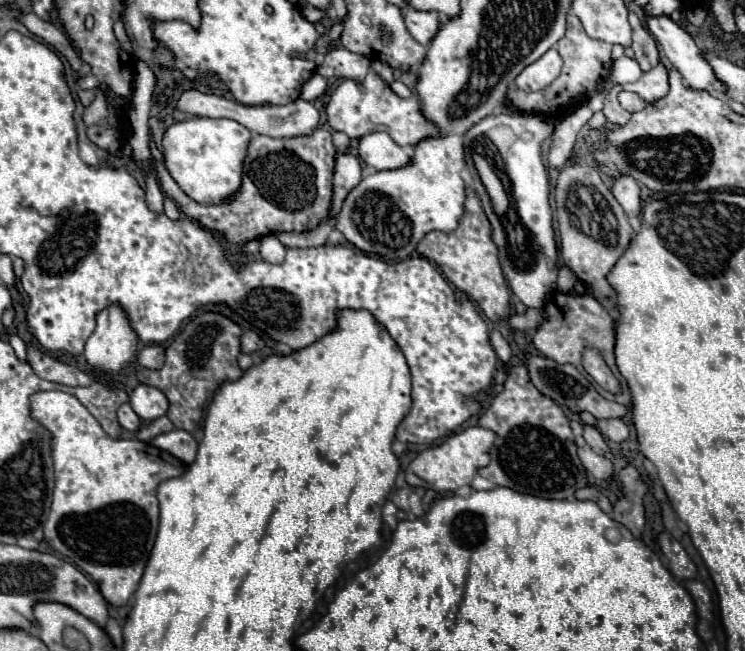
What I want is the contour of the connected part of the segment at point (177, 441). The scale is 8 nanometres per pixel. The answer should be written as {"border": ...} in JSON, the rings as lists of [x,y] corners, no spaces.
{"border":[[[173,429],[169,433],[157,435],[151,441],[151,445],[157,447],[157,449],[161,449],[161,451],[171,453],[173,457],[181,459],[187,465],[191,465],[195,461],[195,457],[197,457],[197,441],[193,439],[191,433],[181,431],[181,429]]]}

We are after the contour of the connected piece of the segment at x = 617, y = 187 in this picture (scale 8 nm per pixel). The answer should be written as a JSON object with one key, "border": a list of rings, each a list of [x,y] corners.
{"border":[[[623,175],[613,181],[613,195],[623,207],[623,211],[629,217],[639,217],[641,215],[641,197],[639,197],[639,185],[635,183],[633,177]]]}

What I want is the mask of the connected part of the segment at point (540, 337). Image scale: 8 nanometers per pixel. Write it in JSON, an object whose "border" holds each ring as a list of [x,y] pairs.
{"border":[[[553,293],[551,299],[545,305],[545,317],[547,321],[537,329],[535,337],[533,337],[533,345],[549,359],[553,359],[555,363],[569,363],[569,365],[577,365],[581,367],[581,353],[587,347],[593,347],[597,351],[603,353],[609,369],[615,373],[615,377],[621,381],[623,393],[621,395],[611,395],[603,389],[599,389],[599,393],[609,399],[609,401],[617,401],[621,405],[631,405],[631,395],[627,389],[627,381],[623,379],[623,375],[617,371],[615,365],[615,355],[613,355],[613,347],[615,347],[615,319],[601,307],[601,303],[591,297],[591,295],[561,295],[561,293]]]}

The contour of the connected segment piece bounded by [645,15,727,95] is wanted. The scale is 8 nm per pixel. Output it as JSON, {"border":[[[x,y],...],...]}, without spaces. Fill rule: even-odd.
{"border":[[[661,15],[661,17],[647,17],[645,25],[653,33],[657,43],[661,45],[661,49],[667,55],[667,59],[671,61],[671,65],[681,73],[681,77],[685,79],[685,83],[691,89],[695,89],[695,91],[709,91],[709,93],[715,93],[715,95],[727,95],[727,85],[723,85],[723,81],[719,81],[715,77],[715,71],[703,59],[701,49],[695,45],[695,41],[689,37],[687,31],[683,31],[679,25],[675,25],[671,21],[671,17],[665,17],[665,15]]]}

